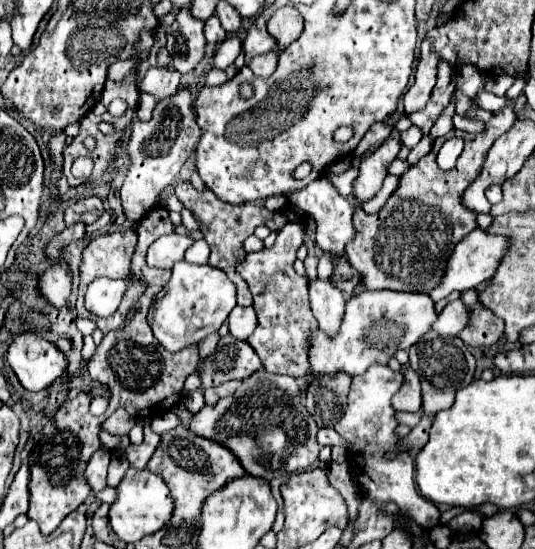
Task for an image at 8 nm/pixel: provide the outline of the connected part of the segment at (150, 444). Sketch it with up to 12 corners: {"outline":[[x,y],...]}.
{"outline":[[146,420],[144,442],[126,448],[132,468],[146,468],[158,436]]}

